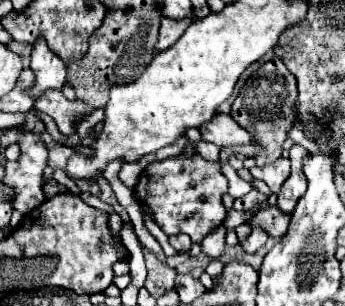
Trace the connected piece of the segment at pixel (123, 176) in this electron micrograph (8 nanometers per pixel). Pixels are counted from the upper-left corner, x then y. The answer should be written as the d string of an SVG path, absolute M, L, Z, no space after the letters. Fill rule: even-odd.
M134 162L132 164L132 168L122 168L120 170L120 180L126 184L126 186L130 186L130 188L134 188L136 184L138 184L138 178L140 178L140 172L142 172L142 168Z

